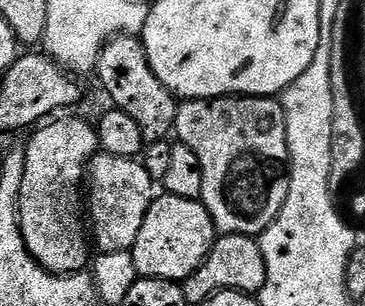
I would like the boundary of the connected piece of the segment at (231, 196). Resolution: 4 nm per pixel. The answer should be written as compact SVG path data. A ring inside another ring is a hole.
M272 97L189 99L177 106L174 135L179 142L194 149L202 165L199 200L210 213L217 232L259 237L278 217L282 205L286 205L286 193L290 193L290 153L283 106Z

